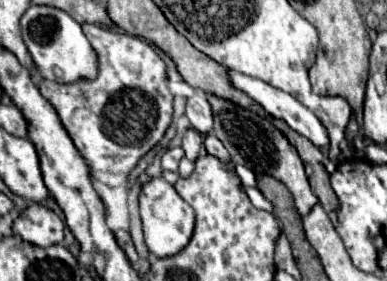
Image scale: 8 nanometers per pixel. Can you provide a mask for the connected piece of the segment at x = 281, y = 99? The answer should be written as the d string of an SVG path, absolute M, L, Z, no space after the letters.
M228 69L228 79L238 91L246 93L250 99L262 105L262 109L272 117L284 119L288 127L292 127L318 147L328 145L328 133L324 125L318 121L318 117L312 111L308 111L302 103L298 103L290 93L280 91L256 77L248 77L234 69Z

